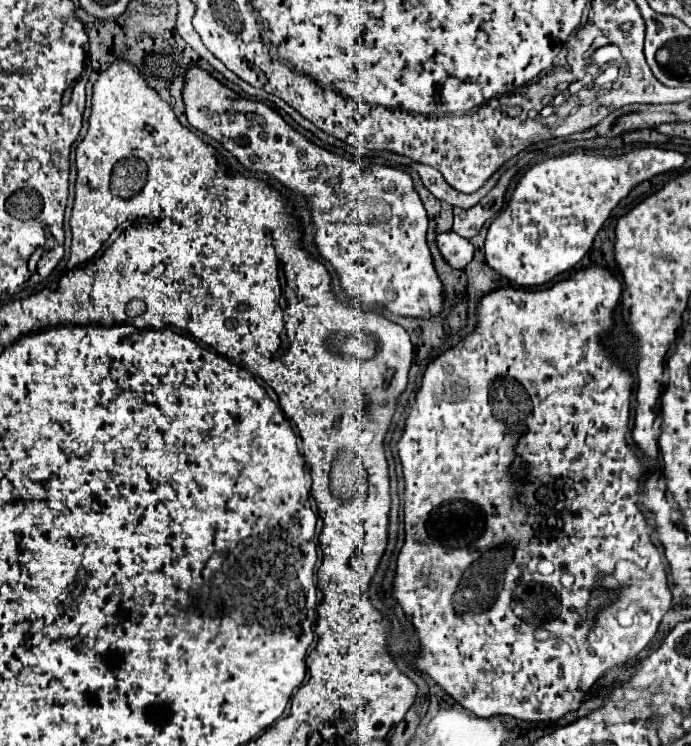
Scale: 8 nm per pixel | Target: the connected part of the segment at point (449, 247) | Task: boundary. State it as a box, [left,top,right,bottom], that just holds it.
[437,231,475,269]

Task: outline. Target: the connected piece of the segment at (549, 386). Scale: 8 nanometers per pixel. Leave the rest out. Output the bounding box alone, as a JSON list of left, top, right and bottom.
[393,265,671,721]

